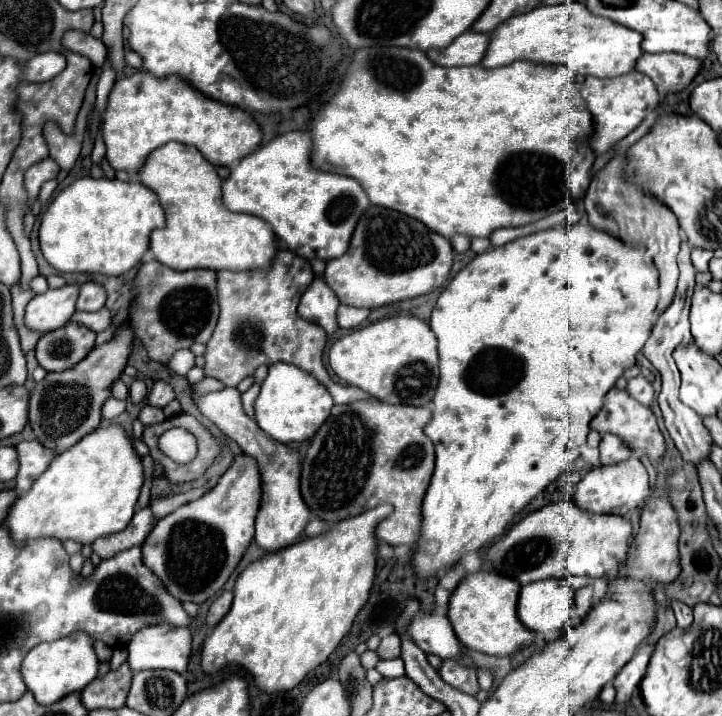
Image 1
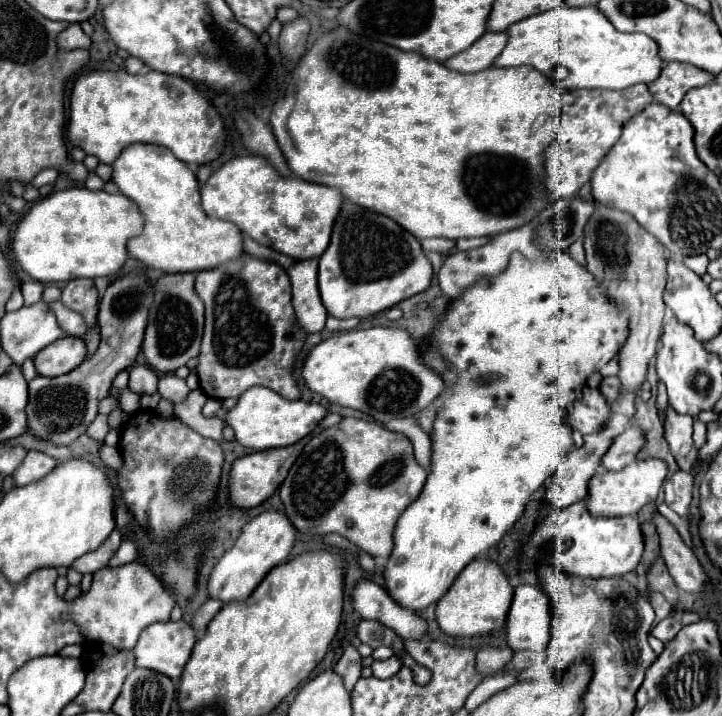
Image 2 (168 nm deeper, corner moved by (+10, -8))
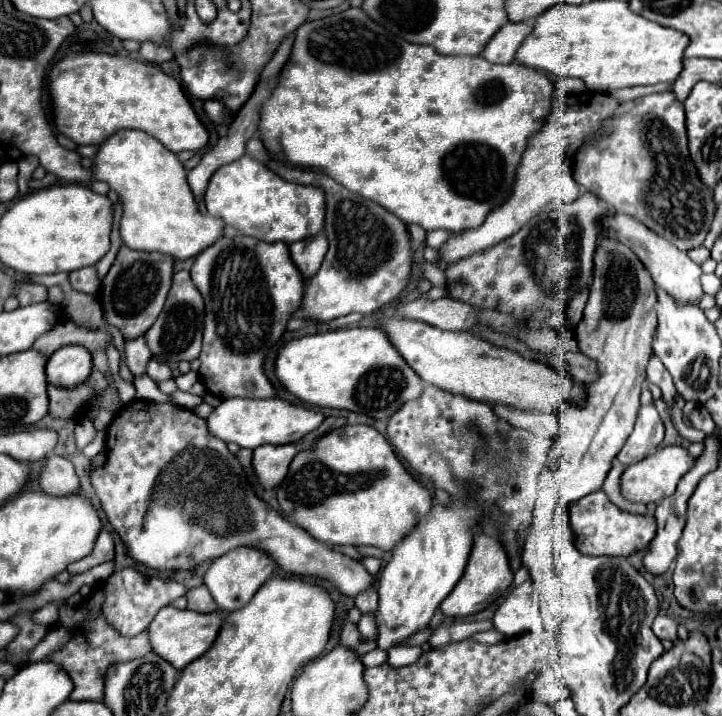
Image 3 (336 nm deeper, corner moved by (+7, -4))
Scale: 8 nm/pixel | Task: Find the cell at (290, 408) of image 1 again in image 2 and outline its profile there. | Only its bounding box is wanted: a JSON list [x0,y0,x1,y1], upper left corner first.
[226,387,326,451]

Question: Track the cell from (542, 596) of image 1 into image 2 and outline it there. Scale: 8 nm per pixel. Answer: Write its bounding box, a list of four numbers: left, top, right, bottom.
[506,585,550,651]

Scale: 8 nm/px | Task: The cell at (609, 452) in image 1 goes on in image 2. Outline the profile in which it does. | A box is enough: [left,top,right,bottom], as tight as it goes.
[602,427,644,471]

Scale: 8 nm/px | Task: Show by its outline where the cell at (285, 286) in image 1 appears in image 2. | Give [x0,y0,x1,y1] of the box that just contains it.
[196,253,306,401]

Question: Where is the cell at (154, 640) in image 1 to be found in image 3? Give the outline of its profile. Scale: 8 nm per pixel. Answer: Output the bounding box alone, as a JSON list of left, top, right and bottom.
[149,605,223,671]

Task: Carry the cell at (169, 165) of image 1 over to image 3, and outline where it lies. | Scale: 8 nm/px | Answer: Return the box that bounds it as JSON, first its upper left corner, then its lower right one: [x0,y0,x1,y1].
[91,131,223,259]

